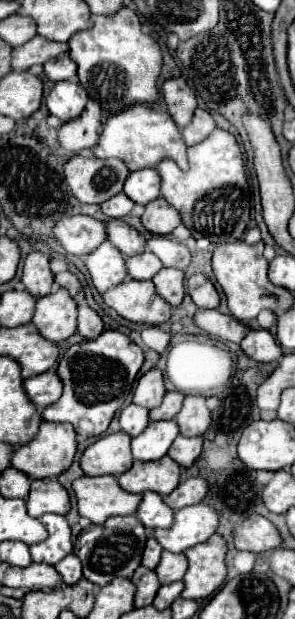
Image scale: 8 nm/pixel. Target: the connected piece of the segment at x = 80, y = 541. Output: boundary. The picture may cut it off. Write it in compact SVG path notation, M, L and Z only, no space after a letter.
M135 515L111 517L105 525L91 525L89 529L85 529L77 537L73 553L83 563L83 577L89 579L91 583L103 587L103 585L111 583L115 577L127 577L127 579L133 577L135 569L141 565L145 541L147 541L145 527Z

